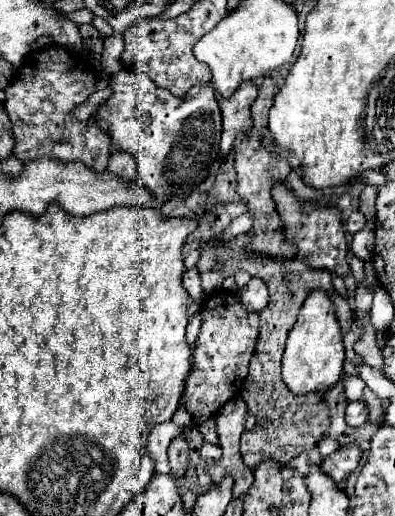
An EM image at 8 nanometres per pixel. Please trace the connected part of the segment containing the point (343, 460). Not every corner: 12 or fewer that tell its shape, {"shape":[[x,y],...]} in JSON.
{"shape":[[358,447],[328,455],[320,469],[340,485],[360,461]]}

